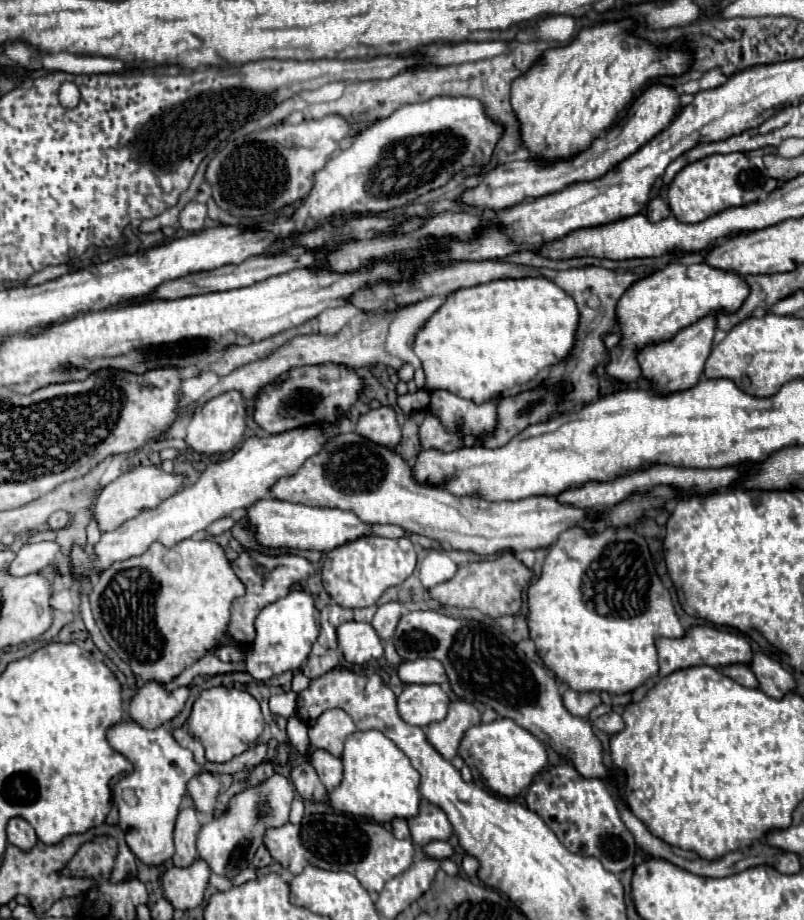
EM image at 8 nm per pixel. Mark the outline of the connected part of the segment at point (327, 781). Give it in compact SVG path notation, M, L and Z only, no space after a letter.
M314 748L310 752L308 762L314 766L314 770L316 770L318 778L322 780L322 784L326 786L326 790L332 790L334 786L340 784L340 780L342 780L342 760L340 758L332 756L326 750Z

